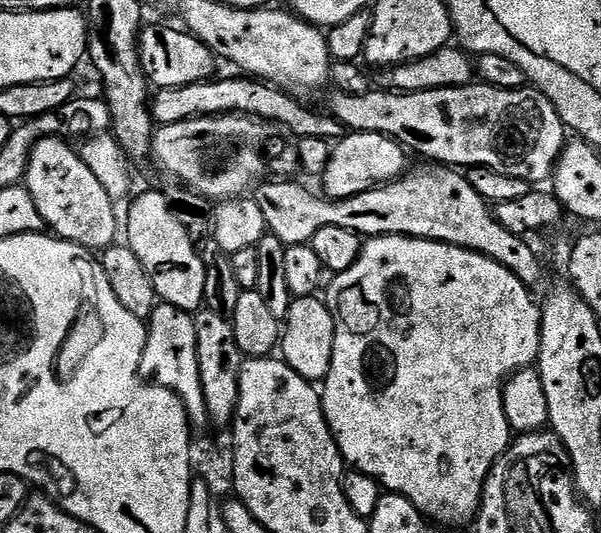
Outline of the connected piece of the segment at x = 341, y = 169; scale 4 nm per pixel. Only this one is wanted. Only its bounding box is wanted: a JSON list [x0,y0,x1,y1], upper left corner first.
[320,132,407,201]

